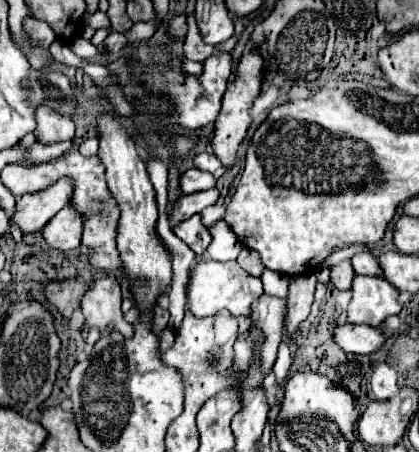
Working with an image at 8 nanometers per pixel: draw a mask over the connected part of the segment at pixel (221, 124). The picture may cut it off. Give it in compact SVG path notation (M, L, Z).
M250 51L246 55L242 55L240 59L240 65L238 65L238 73L236 73L236 79L238 81L232 81L224 93L224 99L222 99L222 111L218 115L218 121L216 121L216 129L214 129L214 139L212 139L212 149L214 149L214 155L222 161L224 167L230 167L236 163L238 159L238 147L250 127L250 107L252 107L252 101L258 97L260 93L260 85L262 85L262 69L264 69L264 61L258 53Z

